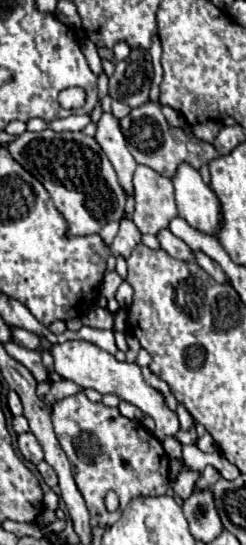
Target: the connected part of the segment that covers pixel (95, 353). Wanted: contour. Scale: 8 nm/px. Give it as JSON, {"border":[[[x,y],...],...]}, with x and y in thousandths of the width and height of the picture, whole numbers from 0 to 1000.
{"border":[[[276,624],[252,631],[211,631],[195,639],[195,646],[211,650],[220,664],[228,664],[228,683],[244,690],[260,690],[268,697],[309,701],[333,712],[382,712],[407,723],[439,723],[463,719],[480,723],[496,734],[561,745],[593,763],[618,763],[634,774],[634,789],[626,800],[659,807],[683,800],[707,800],[732,789],[724,778],[724,763],[715,756],[699,756],[667,734],[659,723],[642,716],[626,716],[618,708],[602,708],[577,694],[577,679],[561,668],[528,668],[528,664],[480,664],[455,650],[423,646],[415,639],[350,628],[350,624]]]}

